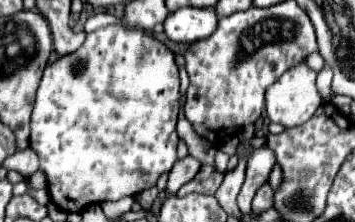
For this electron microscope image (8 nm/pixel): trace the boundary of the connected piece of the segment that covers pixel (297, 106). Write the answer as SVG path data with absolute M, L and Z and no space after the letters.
M301 62L301 64L293 66L293 68L289 68L277 82L273 82L267 88L267 96L265 96L267 98L265 110L267 110L269 120L277 122L277 124L283 124L285 128L301 126L303 122L307 122L323 102L319 92L317 92L315 78L317 78L317 74L305 62Z

